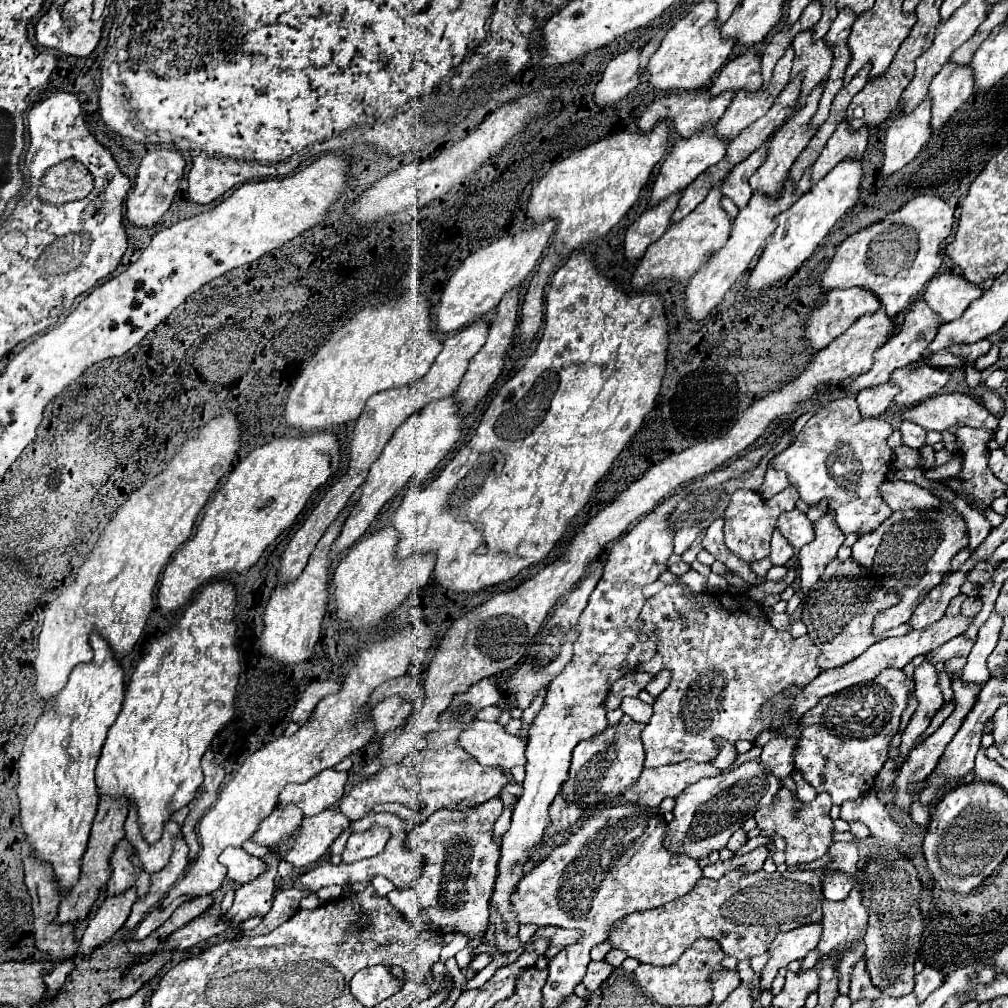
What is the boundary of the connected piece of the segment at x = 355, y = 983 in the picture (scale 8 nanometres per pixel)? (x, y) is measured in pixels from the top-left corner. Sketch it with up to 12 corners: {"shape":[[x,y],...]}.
{"shape":[[388,966],[354,974],[352,994],[366,1006],[382,1002],[382,984],[394,984]]}

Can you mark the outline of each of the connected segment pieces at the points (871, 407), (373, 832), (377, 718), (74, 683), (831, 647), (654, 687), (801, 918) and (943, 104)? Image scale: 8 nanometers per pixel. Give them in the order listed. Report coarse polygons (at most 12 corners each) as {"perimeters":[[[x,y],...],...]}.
{"perimeters":[[[882,384],[858,392],[862,418],[876,418],[892,404],[898,386]],[[374,826],[352,834],[346,842],[342,862],[382,852],[390,832]],[[398,696],[372,712],[376,734],[396,730],[412,712]],[[94,658],[38,718],[18,762],[20,824],[66,894],[98,806],[94,768],[124,670]],[[832,560],[802,608],[822,670],[878,640],[896,596],[852,560]],[[663,670],[645,689],[656,698],[669,685],[672,674]],[[832,868],[726,872],[610,936],[674,964],[698,938],[738,962],[820,924]],[[948,62],[932,80],[930,128],[974,94],[970,68]]]}

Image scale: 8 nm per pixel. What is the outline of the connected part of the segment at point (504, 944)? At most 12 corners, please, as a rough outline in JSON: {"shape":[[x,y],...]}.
{"shape":[[502,918],[494,919],[496,939],[500,951],[509,953],[520,947],[518,938],[504,934]]}

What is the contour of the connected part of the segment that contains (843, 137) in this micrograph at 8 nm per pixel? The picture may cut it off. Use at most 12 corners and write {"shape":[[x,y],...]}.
{"shape":[[842,122],[810,168],[812,184],[844,158],[860,160],[868,130]]}

